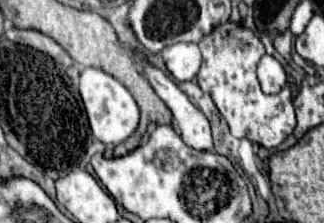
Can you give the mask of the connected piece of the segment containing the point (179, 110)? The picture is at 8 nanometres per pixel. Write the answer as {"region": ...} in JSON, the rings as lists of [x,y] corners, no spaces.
{"region":[[[144,62],[144,76],[170,108],[174,122],[180,128],[182,140],[196,150],[212,150],[214,146],[210,136],[210,122],[204,112],[194,106],[190,98],[162,70],[154,68],[150,62]]]}

